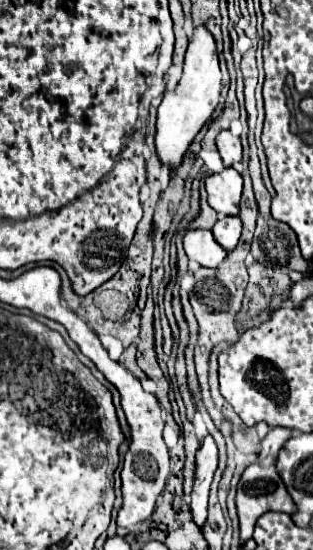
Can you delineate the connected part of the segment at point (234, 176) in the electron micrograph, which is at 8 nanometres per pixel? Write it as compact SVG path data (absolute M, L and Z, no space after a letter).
M227 167L221 173L209 175L205 179L205 187L209 193L209 205L223 215L239 215L239 201L243 191L243 177Z

